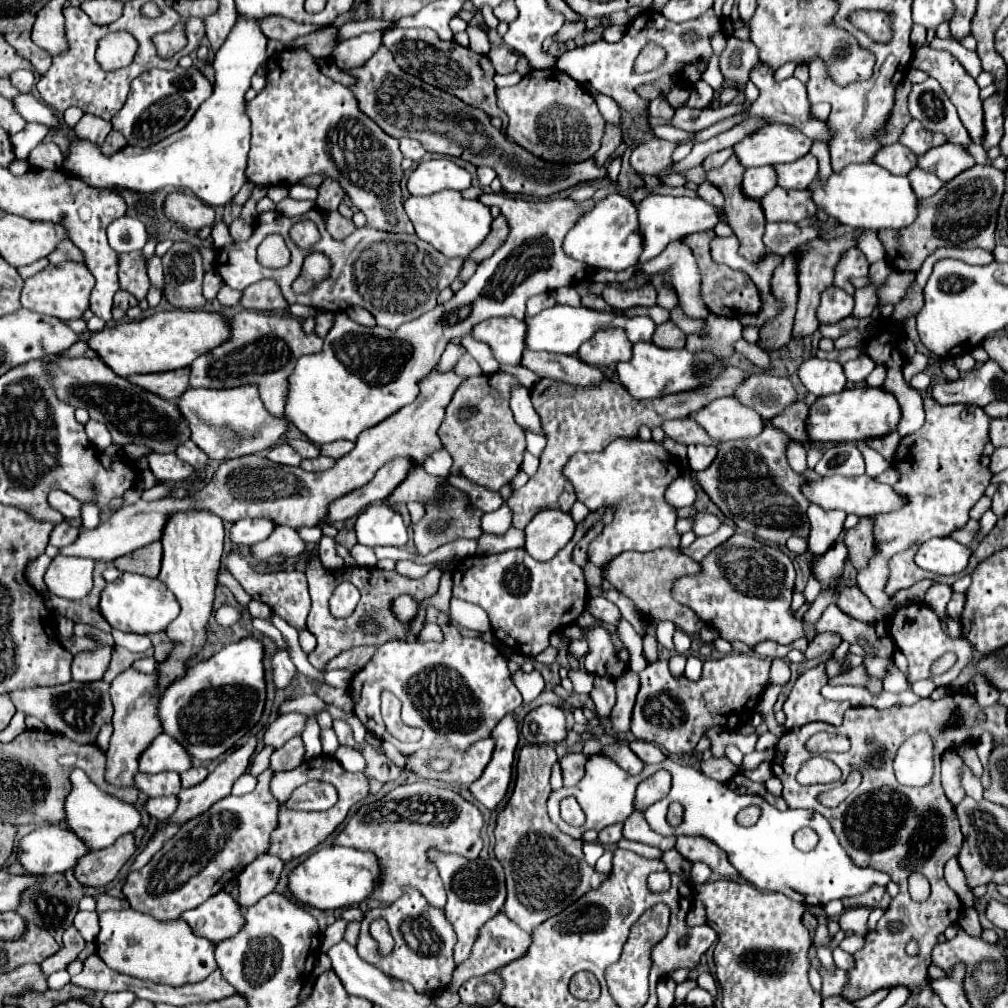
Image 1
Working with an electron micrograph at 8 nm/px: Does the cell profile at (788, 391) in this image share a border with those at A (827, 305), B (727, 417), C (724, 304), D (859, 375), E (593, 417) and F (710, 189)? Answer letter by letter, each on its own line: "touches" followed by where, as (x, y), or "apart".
A: apart
B: touches (750, 407)
C: apart
D: apart
E: touches (742, 383)
F: apart

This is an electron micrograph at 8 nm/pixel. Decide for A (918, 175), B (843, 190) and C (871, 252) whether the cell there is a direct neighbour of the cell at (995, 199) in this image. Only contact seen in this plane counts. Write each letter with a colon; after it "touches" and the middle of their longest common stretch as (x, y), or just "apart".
A: touches (934, 194)
B: touches (906, 226)
C: touches (882, 245)

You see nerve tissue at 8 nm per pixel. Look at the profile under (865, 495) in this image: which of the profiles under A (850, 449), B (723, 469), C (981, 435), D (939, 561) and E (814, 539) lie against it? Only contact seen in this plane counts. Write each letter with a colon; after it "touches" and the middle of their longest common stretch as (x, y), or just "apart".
A: touches (843, 475)
B: touches (804, 494)
C: touches (900, 508)
D: apart
E: touches (830, 508)

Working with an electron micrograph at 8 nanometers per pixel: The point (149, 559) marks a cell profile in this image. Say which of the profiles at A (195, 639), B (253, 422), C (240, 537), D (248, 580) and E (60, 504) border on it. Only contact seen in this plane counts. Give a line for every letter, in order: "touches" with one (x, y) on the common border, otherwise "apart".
A: touches (161, 558)
B: apart
C: apart
D: apart
E: apart

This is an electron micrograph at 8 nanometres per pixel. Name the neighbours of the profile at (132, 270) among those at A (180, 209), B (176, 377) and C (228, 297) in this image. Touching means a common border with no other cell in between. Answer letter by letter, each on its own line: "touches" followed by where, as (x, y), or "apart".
A: apart
B: apart
C: apart

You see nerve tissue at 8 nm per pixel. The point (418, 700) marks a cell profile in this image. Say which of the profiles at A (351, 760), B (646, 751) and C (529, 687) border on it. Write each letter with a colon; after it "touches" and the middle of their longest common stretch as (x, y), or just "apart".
A: apart
B: apart
C: touches (516, 689)

